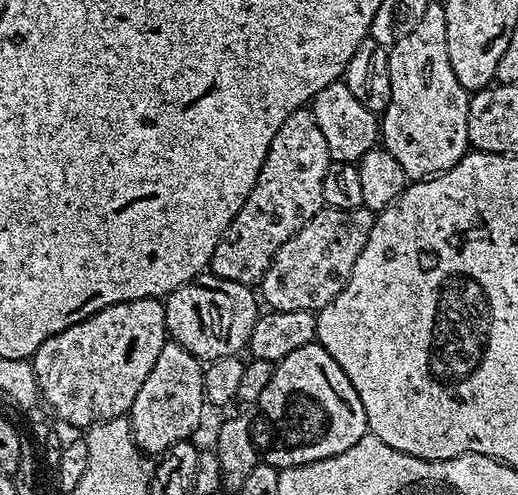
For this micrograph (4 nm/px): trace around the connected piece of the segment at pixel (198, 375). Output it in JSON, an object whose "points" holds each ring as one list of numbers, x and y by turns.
{"points":[[164,342,158,353,158,361,154,361,154,369,150,369,146,381,142,381,142,389,138,389,132,402,132,440,141,452,156,457,191,436,188,434,199,425,206,410,204,370,201,360,195,359,182,345]]}

